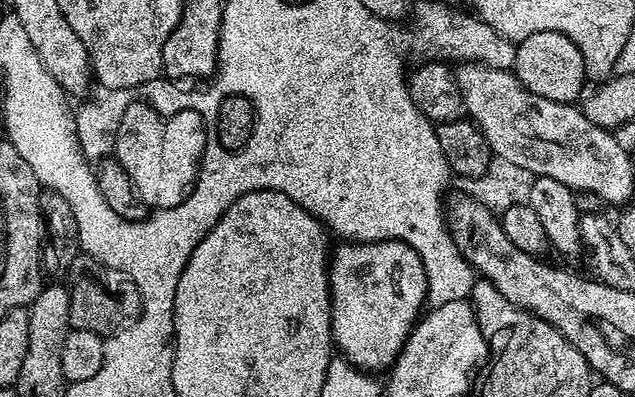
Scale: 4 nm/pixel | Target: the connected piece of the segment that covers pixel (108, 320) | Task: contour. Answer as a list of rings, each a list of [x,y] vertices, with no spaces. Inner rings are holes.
[[[81,253],[74,264],[70,264],[66,285],[70,296],[70,327],[73,330],[107,336],[135,322],[140,314],[140,293],[134,280],[130,280],[128,274],[94,260],[88,254]]]

